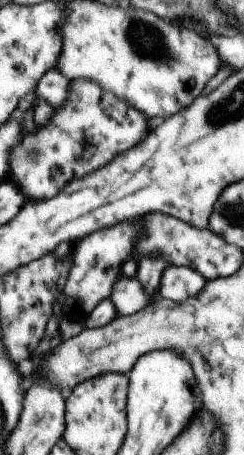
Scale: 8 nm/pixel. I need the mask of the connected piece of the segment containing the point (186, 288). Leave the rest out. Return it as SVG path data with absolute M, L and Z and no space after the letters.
M165 266L160 275L158 297L183 301L194 296L203 286L205 280L195 270L185 266Z

